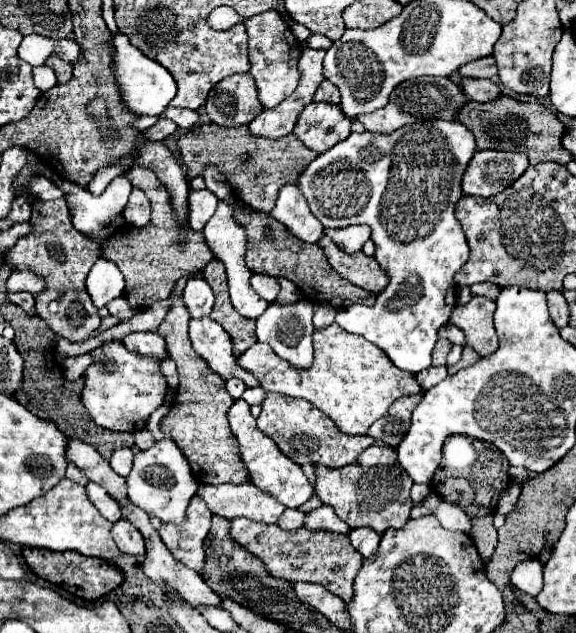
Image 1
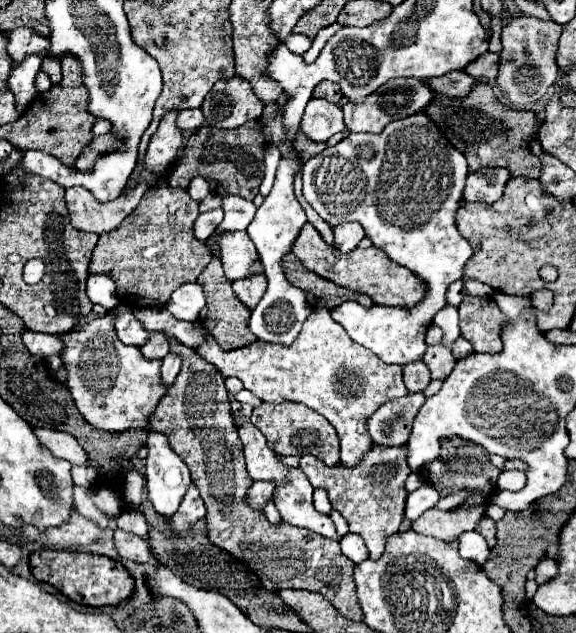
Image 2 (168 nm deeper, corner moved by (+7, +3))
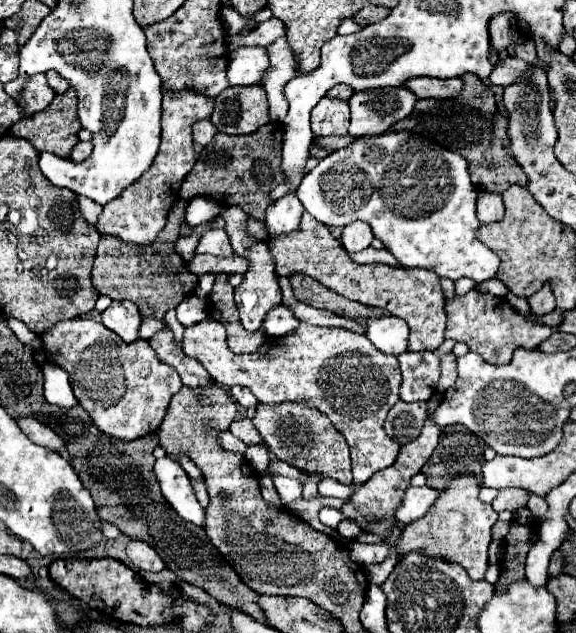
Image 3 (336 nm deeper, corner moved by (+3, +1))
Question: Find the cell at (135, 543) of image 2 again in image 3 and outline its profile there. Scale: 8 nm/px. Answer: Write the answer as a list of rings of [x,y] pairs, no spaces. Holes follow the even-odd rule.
[[[131,540],[127,544],[127,556],[135,570],[147,570],[147,572],[161,572],[165,568],[165,562],[159,558],[159,554],[141,540]]]

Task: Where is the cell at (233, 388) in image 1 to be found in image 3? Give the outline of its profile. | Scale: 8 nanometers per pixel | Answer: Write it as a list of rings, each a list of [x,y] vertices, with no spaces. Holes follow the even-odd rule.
[[[233,386],[233,388],[231,388],[231,396],[233,396],[233,400],[235,400],[239,406],[243,406],[243,408],[255,408],[255,406],[257,406],[257,400],[255,400],[255,396],[251,394],[249,388]]]

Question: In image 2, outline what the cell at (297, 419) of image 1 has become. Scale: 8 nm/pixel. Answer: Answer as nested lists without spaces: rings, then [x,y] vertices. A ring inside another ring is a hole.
[[[281,402],[281,404],[261,404],[253,410],[251,422],[265,434],[267,446],[279,456],[305,456],[313,454],[323,460],[327,466],[339,464],[339,438],[335,428],[315,410],[299,404],[299,402]]]

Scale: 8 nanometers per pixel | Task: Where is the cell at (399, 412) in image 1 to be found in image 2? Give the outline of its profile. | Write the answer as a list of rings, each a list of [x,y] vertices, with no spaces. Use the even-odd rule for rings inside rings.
[[[423,392],[407,394],[379,406],[367,420],[373,444],[381,446],[403,446],[409,438],[413,418],[425,402]]]

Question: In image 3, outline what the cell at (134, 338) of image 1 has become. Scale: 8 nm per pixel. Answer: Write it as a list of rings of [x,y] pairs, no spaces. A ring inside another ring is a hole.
[[[113,302],[105,312],[103,312],[103,324],[119,334],[125,342],[133,342],[139,338],[139,326],[141,326],[141,316],[135,304],[131,302]]]

